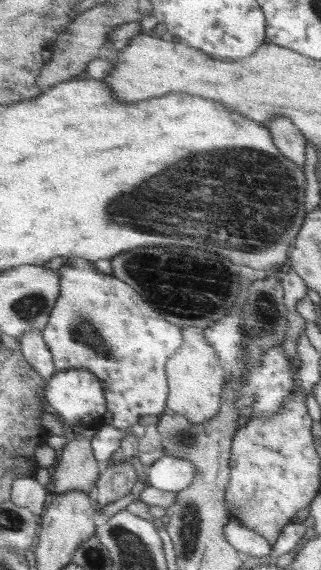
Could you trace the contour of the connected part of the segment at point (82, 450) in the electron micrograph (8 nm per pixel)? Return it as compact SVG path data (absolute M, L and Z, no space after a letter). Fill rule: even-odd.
M71 433L71 441L67 442L58 453L55 470L51 476L53 494L63 494L71 489L81 489L82 491L89 493L94 482L98 481L101 469L102 467L99 466L94 457L90 440L85 437L75 435L74 439L72 440Z

